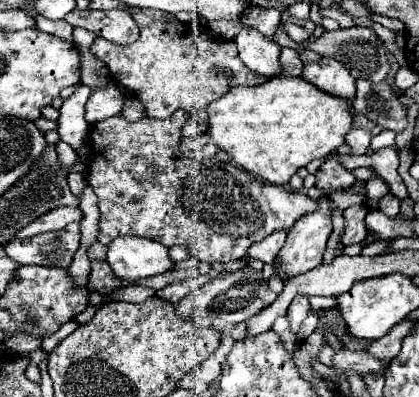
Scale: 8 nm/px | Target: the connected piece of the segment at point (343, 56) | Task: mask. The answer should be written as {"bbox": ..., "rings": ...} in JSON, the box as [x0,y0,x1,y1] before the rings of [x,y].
{"bbox":[309,26,389,82],"rings":[[[353,26],[353,28],[339,28],[335,32],[323,32],[319,38],[311,38],[309,50],[321,54],[321,56],[331,56],[337,58],[339,62],[345,64],[345,68],[355,76],[355,78],[365,78],[371,82],[381,82],[385,80],[387,72],[389,72],[389,60],[387,60],[387,50],[383,46],[383,42],[379,40],[379,36],[369,30],[369,28],[361,28],[361,26]]]}

